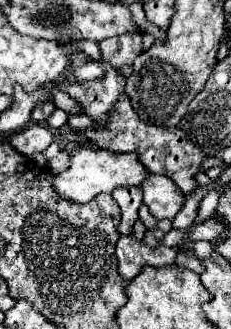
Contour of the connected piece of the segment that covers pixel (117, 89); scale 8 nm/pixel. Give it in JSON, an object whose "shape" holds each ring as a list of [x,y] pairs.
{"shape":[[[105,63],[105,77],[101,81],[93,83],[81,83],[81,85],[71,85],[63,83],[63,91],[67,91],[77,103],[83,105],[85,113],[99,125],[107,125],[109,115],[119,99],[119,95],[125,93],[125,79]]]}

